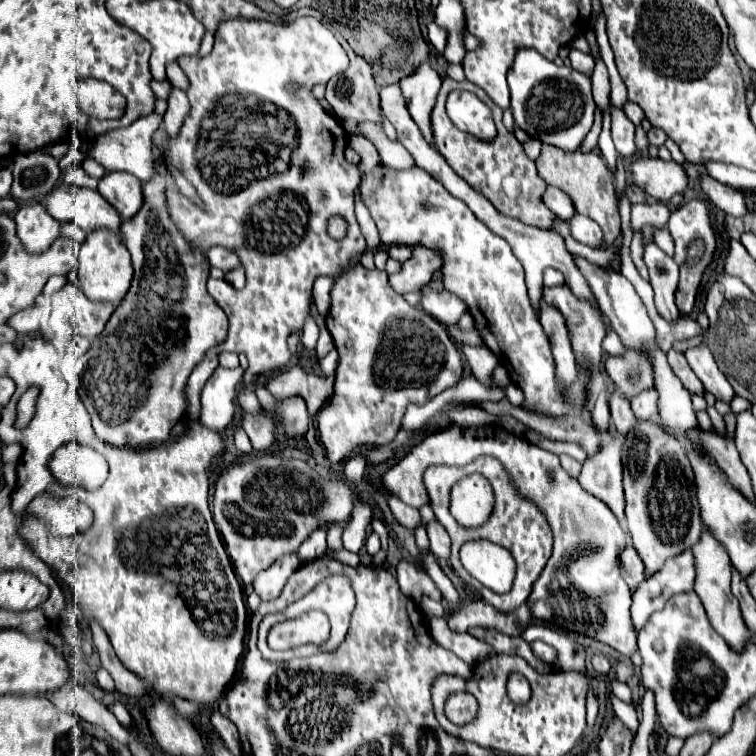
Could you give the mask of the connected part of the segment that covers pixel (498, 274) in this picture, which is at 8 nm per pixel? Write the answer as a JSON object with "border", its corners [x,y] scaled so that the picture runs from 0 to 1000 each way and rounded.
{"border":[[[497,220],[487,230],[481,230],[476,254],[481,262],[481,270],[487,272],[500,304],[503,304],[503,316],[511,325],[521,323],[537,323],[537,325],[550,325],[558,323],[563,328],[579,328],[585,333],[585,373],[587,381],[606,394],[611,394],[630,426],[630,437],[638,442],[638,450],[643,458],[656,468],[659,479],[672,487],[672,495],[677,505],[693,519],[693,532],[690,540],[720,548],[720,550],[751,550],[751,548],[770,548],[770,540],[780,534],[778,524],[778,497],[775,497],[775,481],[762,479],[765,487],[765,508],[754,513],[754,534],[738,524],[738,500],[733,497],[733,471],[728,460],[728,450],[722,450],[722,442],[717,437],[717,429],[712,426],[712,415],[706,405],[701,402],[698,384],[693,376],[690,365],[690,349],[685,349],[685,341],[677,336],[675,325],[669,317],[659,315],[651,310],[624,280],[622,275],[601,262],[579,238],[574,238],[569,230],[548,220],[540,228],[521,228],[511,220]]]}

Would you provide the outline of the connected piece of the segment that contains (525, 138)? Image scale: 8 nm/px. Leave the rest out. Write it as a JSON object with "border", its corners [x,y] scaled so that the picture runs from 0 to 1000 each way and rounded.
{"border":[[[683,169],[680,172],[680,180],[690,188],[690,193],[693,193],[693,201],[704,209],[704,212],[709,212],[712,206],[714,206],[714,198],[717,198],[717,188],[714,185],[706,185],[706,183],[701,183],[698,177],[693,177],[693,175],[688,175],[688,169]]]}

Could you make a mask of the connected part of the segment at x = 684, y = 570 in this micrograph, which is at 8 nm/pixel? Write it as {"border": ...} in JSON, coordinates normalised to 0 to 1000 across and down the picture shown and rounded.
{"border":[[[907,728],[886,738],[868,762],[852,767],[839,783],[836,788],[839,833],[844,836],[865,810],[876,807],[881,802],[881,794],[886,794],[886,788],[894,788],[899,783],[915,783],[918,767],[921,767],[921,751],[915,728]]]}

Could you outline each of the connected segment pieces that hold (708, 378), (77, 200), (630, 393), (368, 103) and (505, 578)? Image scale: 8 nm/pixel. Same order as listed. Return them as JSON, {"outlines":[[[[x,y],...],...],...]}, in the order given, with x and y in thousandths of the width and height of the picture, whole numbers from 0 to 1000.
{"outlines":[[[[934,455],[907,463],[905,471],[907,471],[915,492],[923,497],[923,503],[931,508],[931,513],[937,519],[942,519],[950,529],[960,529],[960,532],[966,532],[966,526],[971,526],[971,516],[966,516],[966,505],[950,489],[944,471]]],[[[79,243],[56,265],[56,270],[77,294],[98,294],[114,310],[130,302],[146,302],[161,312],[159,302],[164,291],[127,251]]],[[[825,460],[825,468],[820,471],[804,471],[799,484],[807,503],[828,526],[839,526],[844,519],[865,513],[865,497],[860,497],[860,481],[854,481],[854,471],[833,466],[833,460]]],[[[446,41],[442,44],[443,49],[451,57],[452,62],[458,67],[462,77],[462,87],[447,101],[442,101],[442,108],[434,111],[434,119],[431,119],[431,132],[439,138],[442,143],[442,151],[458,164],[458,172],[463,177],[474,177],[474,167],[479,161],[495,161],[495,164],[505,164],[508,153],[505,153],[505,146],[503,146],[503,130],[500,130],[500,116],[495,111],[495,103],[492,103],[492,95],[489,95],[489,87],[474,74],[466,69],[466,63],[458,56],[455,49]]],[[[622,714],[608,725],[608,741],[611,749],[651,783],[675,783],[683,746],[669,725],[648,714]]]]}

